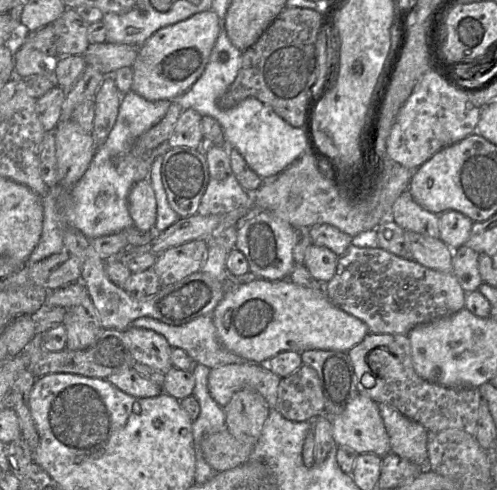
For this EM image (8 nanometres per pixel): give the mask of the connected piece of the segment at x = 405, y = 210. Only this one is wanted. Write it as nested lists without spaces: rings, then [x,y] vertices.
[[[408,189],[395,200],[390,218],[404,231],[412,231],[433,238],[440,237],[439,216],[417,204]]]

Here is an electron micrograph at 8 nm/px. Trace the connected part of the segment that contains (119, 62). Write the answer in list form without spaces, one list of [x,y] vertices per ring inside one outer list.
[[[96,43],[90,44],[82,56],[86,65],[95,66],[105,76],[113,76],[118,69],[132,66],[139,47],[128,44]]]

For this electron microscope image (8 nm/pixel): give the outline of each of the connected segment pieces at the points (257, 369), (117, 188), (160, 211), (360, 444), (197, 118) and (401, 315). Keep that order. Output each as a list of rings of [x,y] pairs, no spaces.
[[[233,363],[210,370],[208,389],[212,398],[223,408],[236,392],[244,388],[259,392],[269,407],[275,408],[281,379],[267,364]]]
[[[103,144],[97,149],[89,167],[81,179],[72,187],[57,185],[51,187],[49,193],[42,197],[43,205],[43,227],[40,240],[28,258],[26,264],[34,264],[64,250],[63,232],[65,228],[72,227],[82,232],[89,240],[101,236],[120,233],[128,227],[134,226],[134,221],[129,214],[128,195],[137,182],[119,182],[113,178],[117,175],[114,167],[114,152]]]
[[[162,156],[157,157],[153,161],[148,178],[154,190],[157,203],[157,218],[154,228],[155,233],[164,232],[180,218],[179,215],[171,208],[167,199],[161,178],[162,162]]]
[[[358,393],[345,410],[332,420],[332,434],[337,446],[348,446],[358,454],[380,457],[391,452],[390,440],[378,403]]]
[[[185,109],[175,125],[168,144],[171,148],[198,149],[203,138],[202,116],[193,109]]]
[[[353,245],[338,258],[335,275],[325,284],[325,293],[336,307],[362,320],[370,333],[403,335],[407,335],[420,324],[457,313],[465,308],[466,296],[453,273],[427,268],[414,260],[403,259],[379,247]]]

